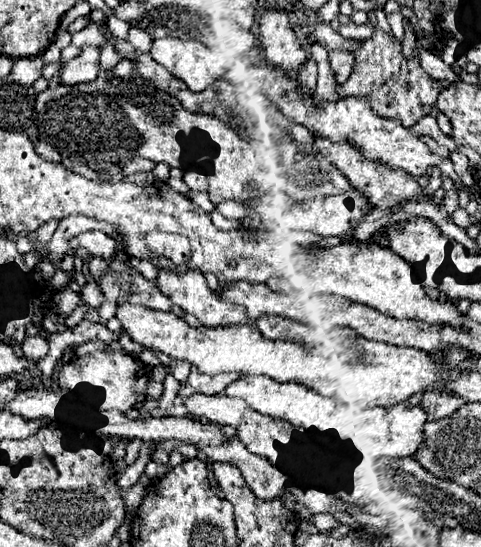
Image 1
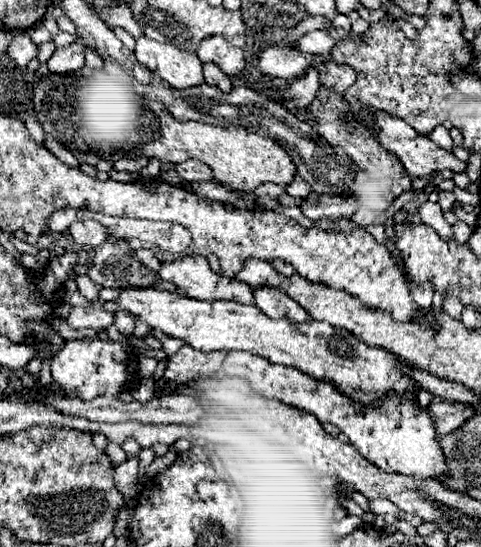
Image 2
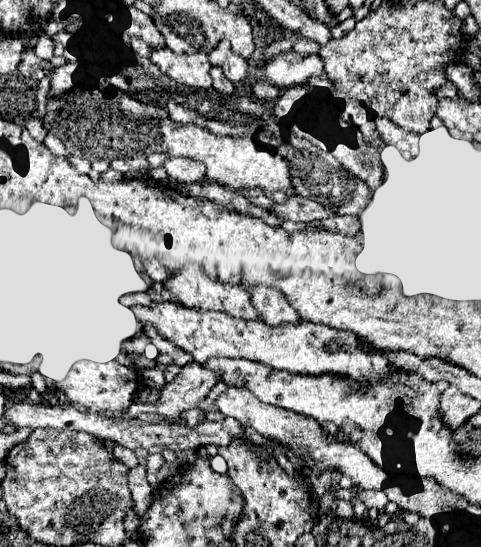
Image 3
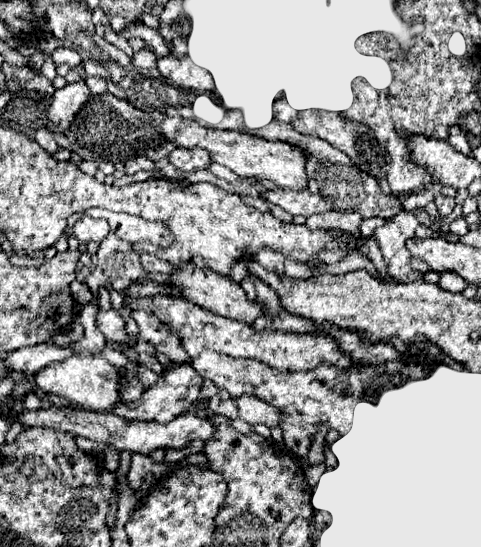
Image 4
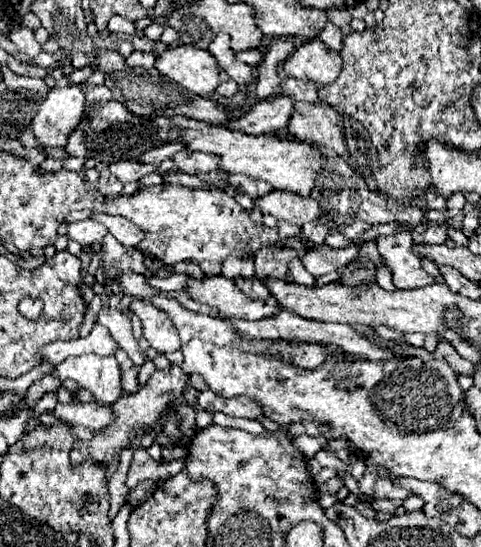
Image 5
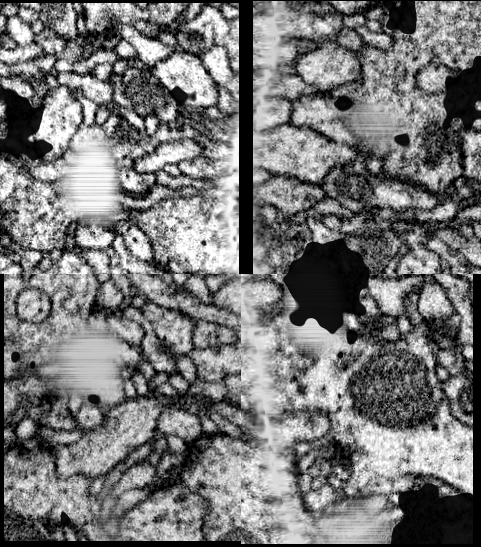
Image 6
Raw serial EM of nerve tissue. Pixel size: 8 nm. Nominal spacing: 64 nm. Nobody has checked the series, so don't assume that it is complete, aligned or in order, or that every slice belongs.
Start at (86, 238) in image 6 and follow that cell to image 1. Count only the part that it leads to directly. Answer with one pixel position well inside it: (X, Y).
(99, 245)

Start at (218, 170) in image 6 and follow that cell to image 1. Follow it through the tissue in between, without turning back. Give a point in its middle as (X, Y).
(195, 179)

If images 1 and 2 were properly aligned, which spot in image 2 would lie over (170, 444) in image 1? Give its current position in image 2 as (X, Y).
(169, 427)

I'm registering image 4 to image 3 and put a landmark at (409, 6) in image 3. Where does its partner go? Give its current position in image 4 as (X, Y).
(427, 12)

